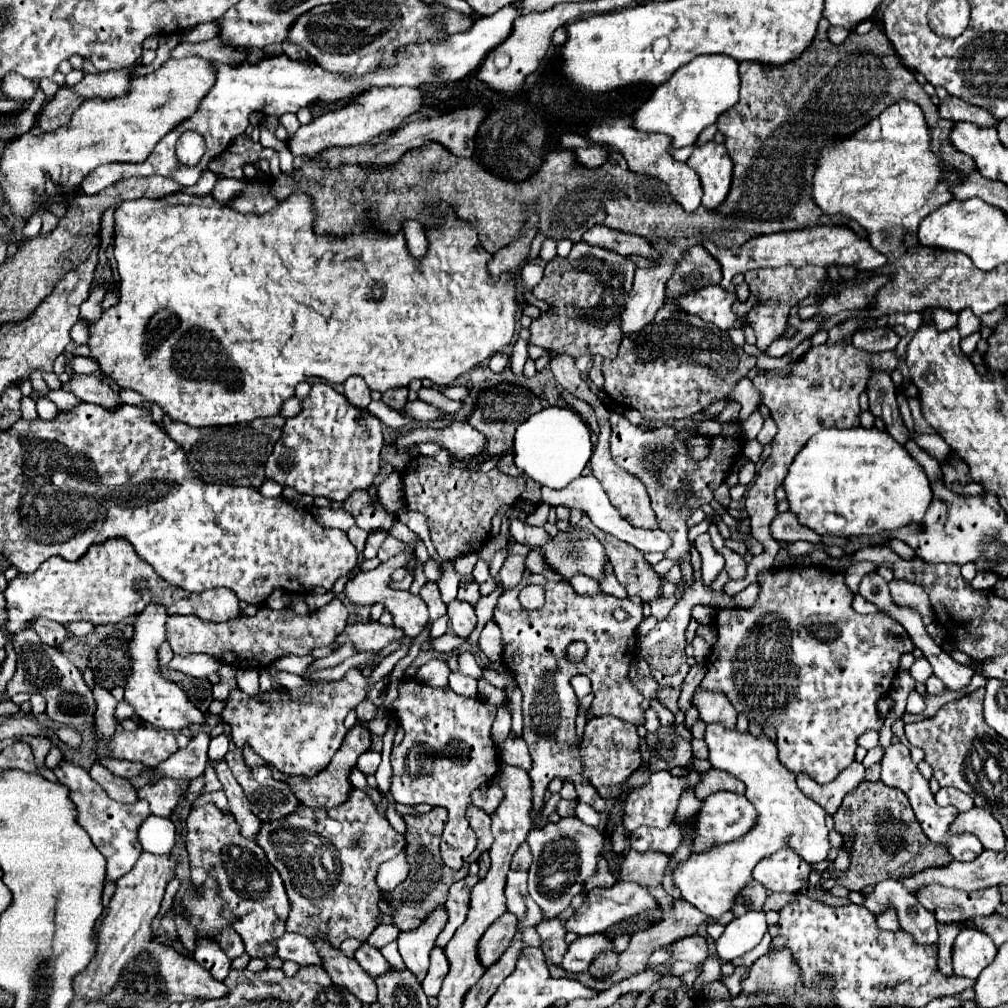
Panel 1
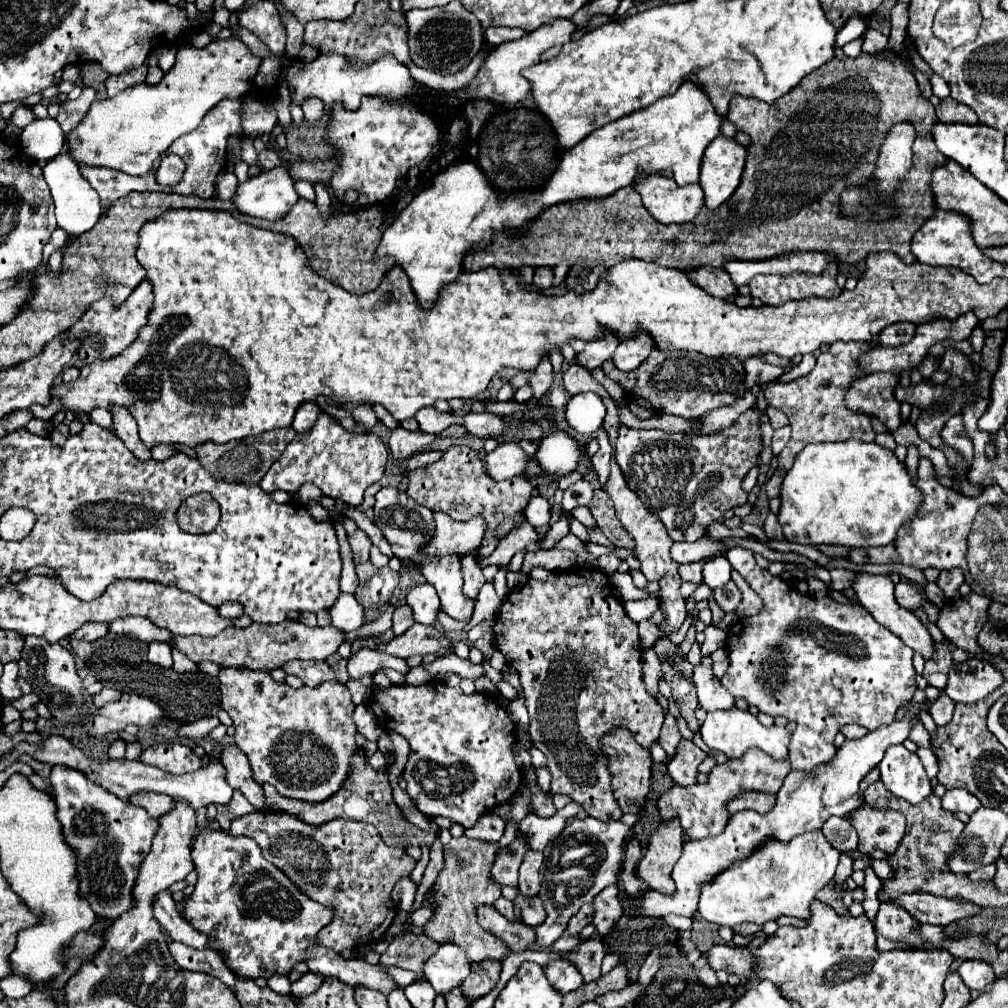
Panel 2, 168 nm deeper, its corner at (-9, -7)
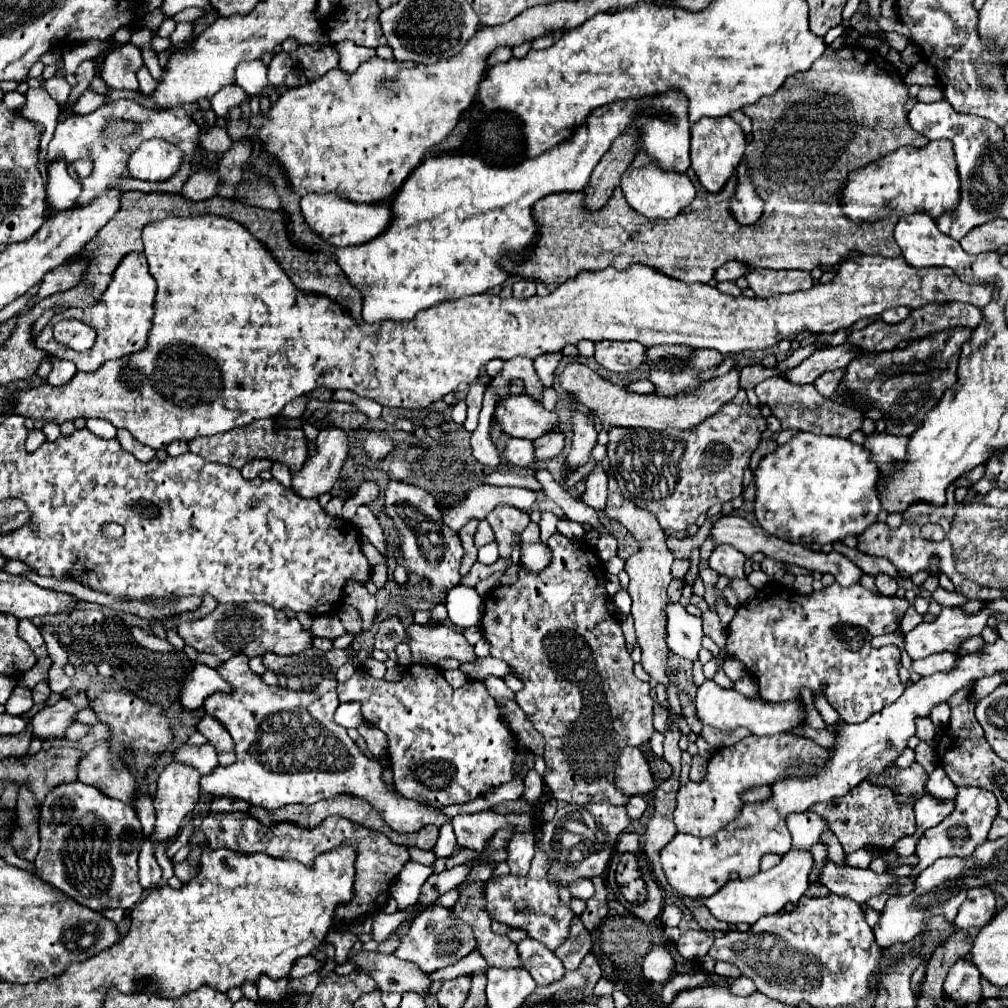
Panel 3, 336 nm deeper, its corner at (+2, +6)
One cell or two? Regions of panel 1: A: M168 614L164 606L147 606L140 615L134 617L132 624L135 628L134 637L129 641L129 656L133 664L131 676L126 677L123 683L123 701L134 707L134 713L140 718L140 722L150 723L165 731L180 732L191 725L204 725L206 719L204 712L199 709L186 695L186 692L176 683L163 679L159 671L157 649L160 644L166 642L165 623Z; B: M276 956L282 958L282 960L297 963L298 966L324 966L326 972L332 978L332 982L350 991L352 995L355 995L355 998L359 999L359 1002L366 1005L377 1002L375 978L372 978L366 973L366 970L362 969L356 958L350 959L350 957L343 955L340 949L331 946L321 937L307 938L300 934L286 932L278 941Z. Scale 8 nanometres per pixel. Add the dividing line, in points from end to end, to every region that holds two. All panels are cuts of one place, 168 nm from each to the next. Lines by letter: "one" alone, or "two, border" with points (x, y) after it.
A: one
B: two, border (313, 938), (313, 943), (321, 956), (323, 965)

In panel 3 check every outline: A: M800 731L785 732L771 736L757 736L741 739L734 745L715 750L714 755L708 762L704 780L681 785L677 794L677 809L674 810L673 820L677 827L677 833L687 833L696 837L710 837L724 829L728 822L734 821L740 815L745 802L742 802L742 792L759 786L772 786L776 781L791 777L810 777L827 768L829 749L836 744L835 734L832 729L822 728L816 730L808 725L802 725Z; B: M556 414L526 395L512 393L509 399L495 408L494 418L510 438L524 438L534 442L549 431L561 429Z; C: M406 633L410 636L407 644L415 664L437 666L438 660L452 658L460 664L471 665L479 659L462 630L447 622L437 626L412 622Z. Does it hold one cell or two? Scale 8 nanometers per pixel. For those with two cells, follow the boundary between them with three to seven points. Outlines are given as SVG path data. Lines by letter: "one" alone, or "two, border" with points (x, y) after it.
A: two, border (797, 734), (811, 738), (828, 749)
B: one
C: one

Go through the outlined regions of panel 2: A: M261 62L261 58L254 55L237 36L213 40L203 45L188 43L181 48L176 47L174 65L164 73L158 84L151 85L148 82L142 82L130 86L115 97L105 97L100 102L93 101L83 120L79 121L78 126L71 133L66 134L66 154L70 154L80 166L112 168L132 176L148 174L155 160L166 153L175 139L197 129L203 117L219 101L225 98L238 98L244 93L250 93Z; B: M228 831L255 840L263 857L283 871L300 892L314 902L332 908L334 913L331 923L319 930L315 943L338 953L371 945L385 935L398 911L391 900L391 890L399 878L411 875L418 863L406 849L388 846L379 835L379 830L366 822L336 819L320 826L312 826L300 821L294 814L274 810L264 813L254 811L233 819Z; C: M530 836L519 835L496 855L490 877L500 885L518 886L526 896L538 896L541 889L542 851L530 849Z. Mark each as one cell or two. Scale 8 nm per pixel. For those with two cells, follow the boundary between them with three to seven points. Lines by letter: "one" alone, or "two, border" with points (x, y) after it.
A: one
B: one
C: two, border (530, 849), (524, 855), (518, 868), (518, 885)

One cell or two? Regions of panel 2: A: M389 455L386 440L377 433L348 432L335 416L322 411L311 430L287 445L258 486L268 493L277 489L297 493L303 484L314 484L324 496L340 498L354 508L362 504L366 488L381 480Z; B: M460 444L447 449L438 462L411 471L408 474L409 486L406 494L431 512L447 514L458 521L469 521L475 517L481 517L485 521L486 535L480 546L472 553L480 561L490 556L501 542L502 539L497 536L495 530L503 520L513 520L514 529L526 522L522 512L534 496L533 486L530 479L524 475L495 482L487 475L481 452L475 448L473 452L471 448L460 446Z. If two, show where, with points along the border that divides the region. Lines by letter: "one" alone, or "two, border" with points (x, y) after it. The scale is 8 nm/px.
A: one
B: one

